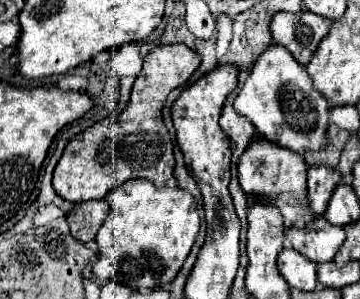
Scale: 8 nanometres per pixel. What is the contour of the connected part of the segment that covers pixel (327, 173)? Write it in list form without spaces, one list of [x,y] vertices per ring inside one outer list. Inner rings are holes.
[[[326,165],[308,167],[308,199],[310,199],[310,207],[314,209],[314,213],[324,215],[326,205],[334,189],[338,187],[340,179],[342,175],[336,169],[330,169]]]

